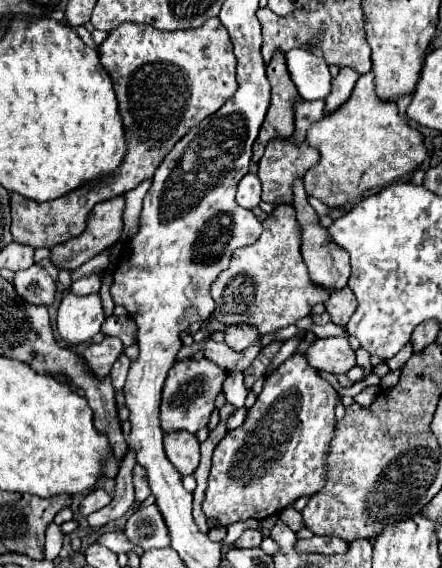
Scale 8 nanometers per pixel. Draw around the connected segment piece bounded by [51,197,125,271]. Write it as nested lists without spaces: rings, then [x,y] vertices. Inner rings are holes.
[[[115,197],[111,201],[103,201],[99,203],[91,213],[89,213],[89,219],[87,219],[87,227],[81,235],[73,237],[71,241],[67,243],[59,243],[55,247],[51,247],[51,261],[57,269],[67,269],[67,271],[75,271],[79,269],[85,261],[93,259],[95,255],[99,255],[101,251],[105,251],[107,247],[115,245],[121,237],[121,231],[123,231],[123,197]]]

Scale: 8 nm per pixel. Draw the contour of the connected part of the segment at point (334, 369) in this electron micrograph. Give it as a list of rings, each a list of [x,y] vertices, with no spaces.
[[[345,337],[317,339],[307,349],[305,359],[317,371],[327,371],[335,375],[347,373],[351,367],[355,367],[355,351]]]

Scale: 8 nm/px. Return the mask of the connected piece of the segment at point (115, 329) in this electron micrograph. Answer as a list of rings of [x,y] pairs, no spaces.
[[[127,315],[127,317],[107,317],[107,321],[103,323],[101,331],[105,335],[117,335],[125,347],[133,345],[135,339],[137,339],[137,325],[135,321]]]

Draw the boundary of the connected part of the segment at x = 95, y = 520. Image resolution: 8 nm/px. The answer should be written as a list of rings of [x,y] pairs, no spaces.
[[[127,451],[125,459],[121,461],[121,467],[119,467],[119,475],[115,477],[115,493],[113,493],[113,501],[103,507],[101,511],[93,513],[91,517],[87,517],[87,523],[89,527],[103,527],[107,525],[109,521],[115,521],[119,517],[123,517],[129,507],[133,505],[135,497],[133,497],[133,483],[131,483],[131,471],[135,467],[135,453],[133,451]]]

